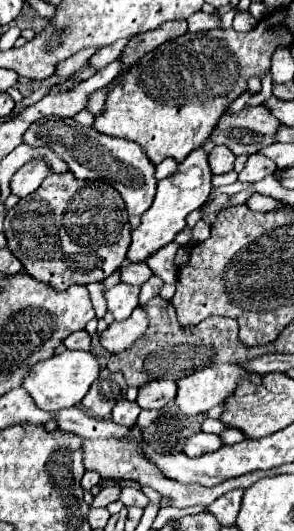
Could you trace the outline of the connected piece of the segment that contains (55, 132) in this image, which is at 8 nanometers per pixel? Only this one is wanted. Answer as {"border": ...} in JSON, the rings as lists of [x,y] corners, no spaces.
{"border":[[[45,117],[41,121],[35,121],[25,131],[23,141],[33,147],[49,145],[53,153],[65,159],[65,163],[69,165],[69,169],[77,179],[101,179],[107,185],[115,187],[121,193],[129,215],[143,215],[155,199],[155,191],[157,191],[155,165],[149,161],[149,157],[145,157],[141,147],[133,141],[97,133],[93,127],[83,127],[75,123],[73,117],[69,119]]]}

